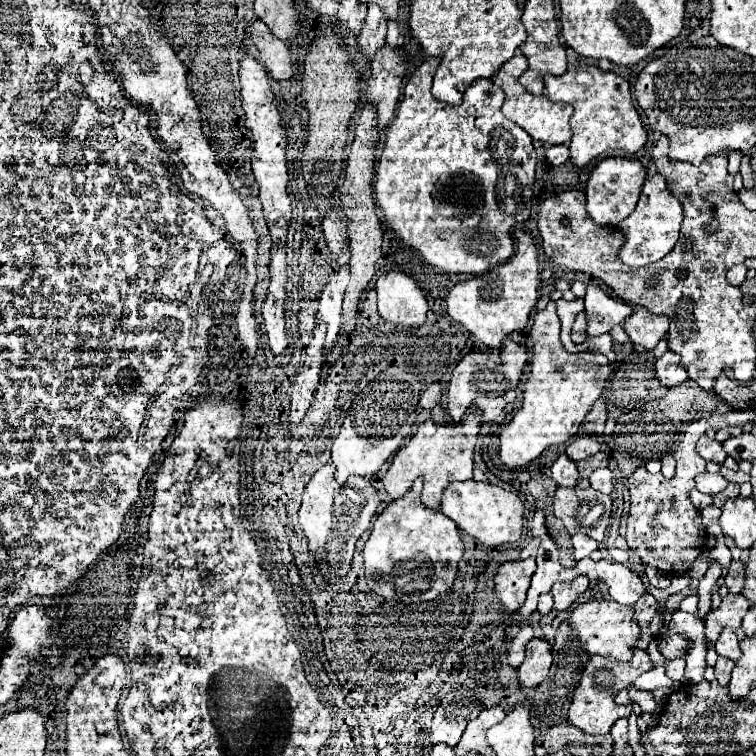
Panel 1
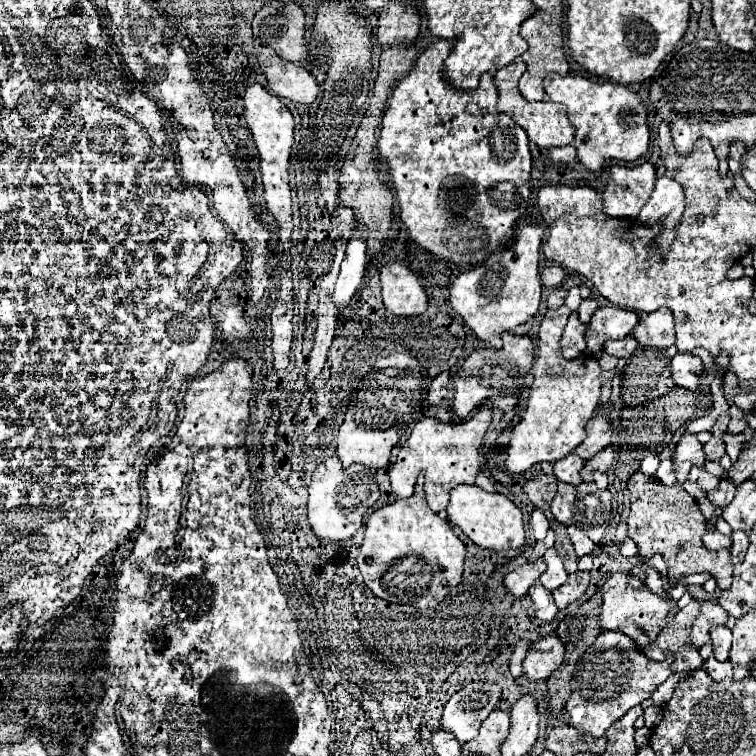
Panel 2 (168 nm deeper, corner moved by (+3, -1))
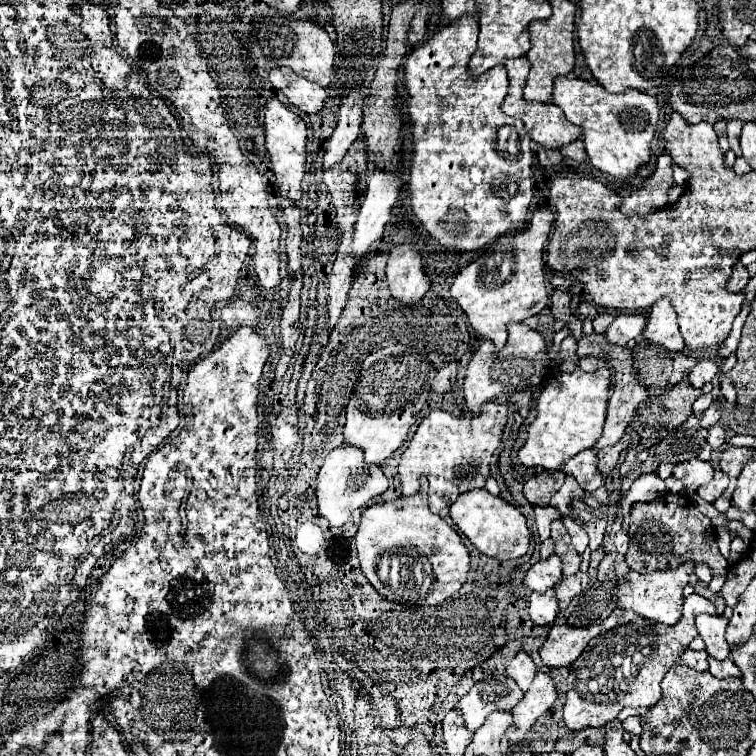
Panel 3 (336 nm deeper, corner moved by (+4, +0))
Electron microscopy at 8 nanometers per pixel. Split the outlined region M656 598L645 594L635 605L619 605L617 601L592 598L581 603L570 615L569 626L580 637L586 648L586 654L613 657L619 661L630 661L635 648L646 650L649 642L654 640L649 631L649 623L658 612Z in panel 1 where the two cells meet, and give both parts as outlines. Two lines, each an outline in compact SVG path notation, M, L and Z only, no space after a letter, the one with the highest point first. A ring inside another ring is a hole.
M645 594L643 597L632 605L635 610L635 618L637 618L638 625L640 628L640 639L637 642L637 648L646 650L649 642L654 640L653 635L649 631L649 623L658 612L658 603L656 598L650 594Z
M592 598L581 603L570 615L569 626L580 637L586 654L613 657L619 661L630 661L640 639L640 628L632 605L619 605L617 601Z

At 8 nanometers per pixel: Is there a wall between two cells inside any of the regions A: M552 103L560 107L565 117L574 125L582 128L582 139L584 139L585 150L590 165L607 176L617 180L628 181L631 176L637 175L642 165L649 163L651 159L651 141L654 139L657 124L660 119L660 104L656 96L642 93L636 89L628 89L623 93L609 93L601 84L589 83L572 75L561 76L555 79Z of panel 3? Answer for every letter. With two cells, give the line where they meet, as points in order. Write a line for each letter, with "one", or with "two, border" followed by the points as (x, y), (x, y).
A: one

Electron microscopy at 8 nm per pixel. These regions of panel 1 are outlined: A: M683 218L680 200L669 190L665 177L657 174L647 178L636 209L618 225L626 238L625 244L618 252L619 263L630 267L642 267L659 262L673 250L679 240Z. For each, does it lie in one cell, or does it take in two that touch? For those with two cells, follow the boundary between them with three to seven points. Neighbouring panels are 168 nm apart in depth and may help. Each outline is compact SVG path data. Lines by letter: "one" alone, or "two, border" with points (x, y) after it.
A: one

